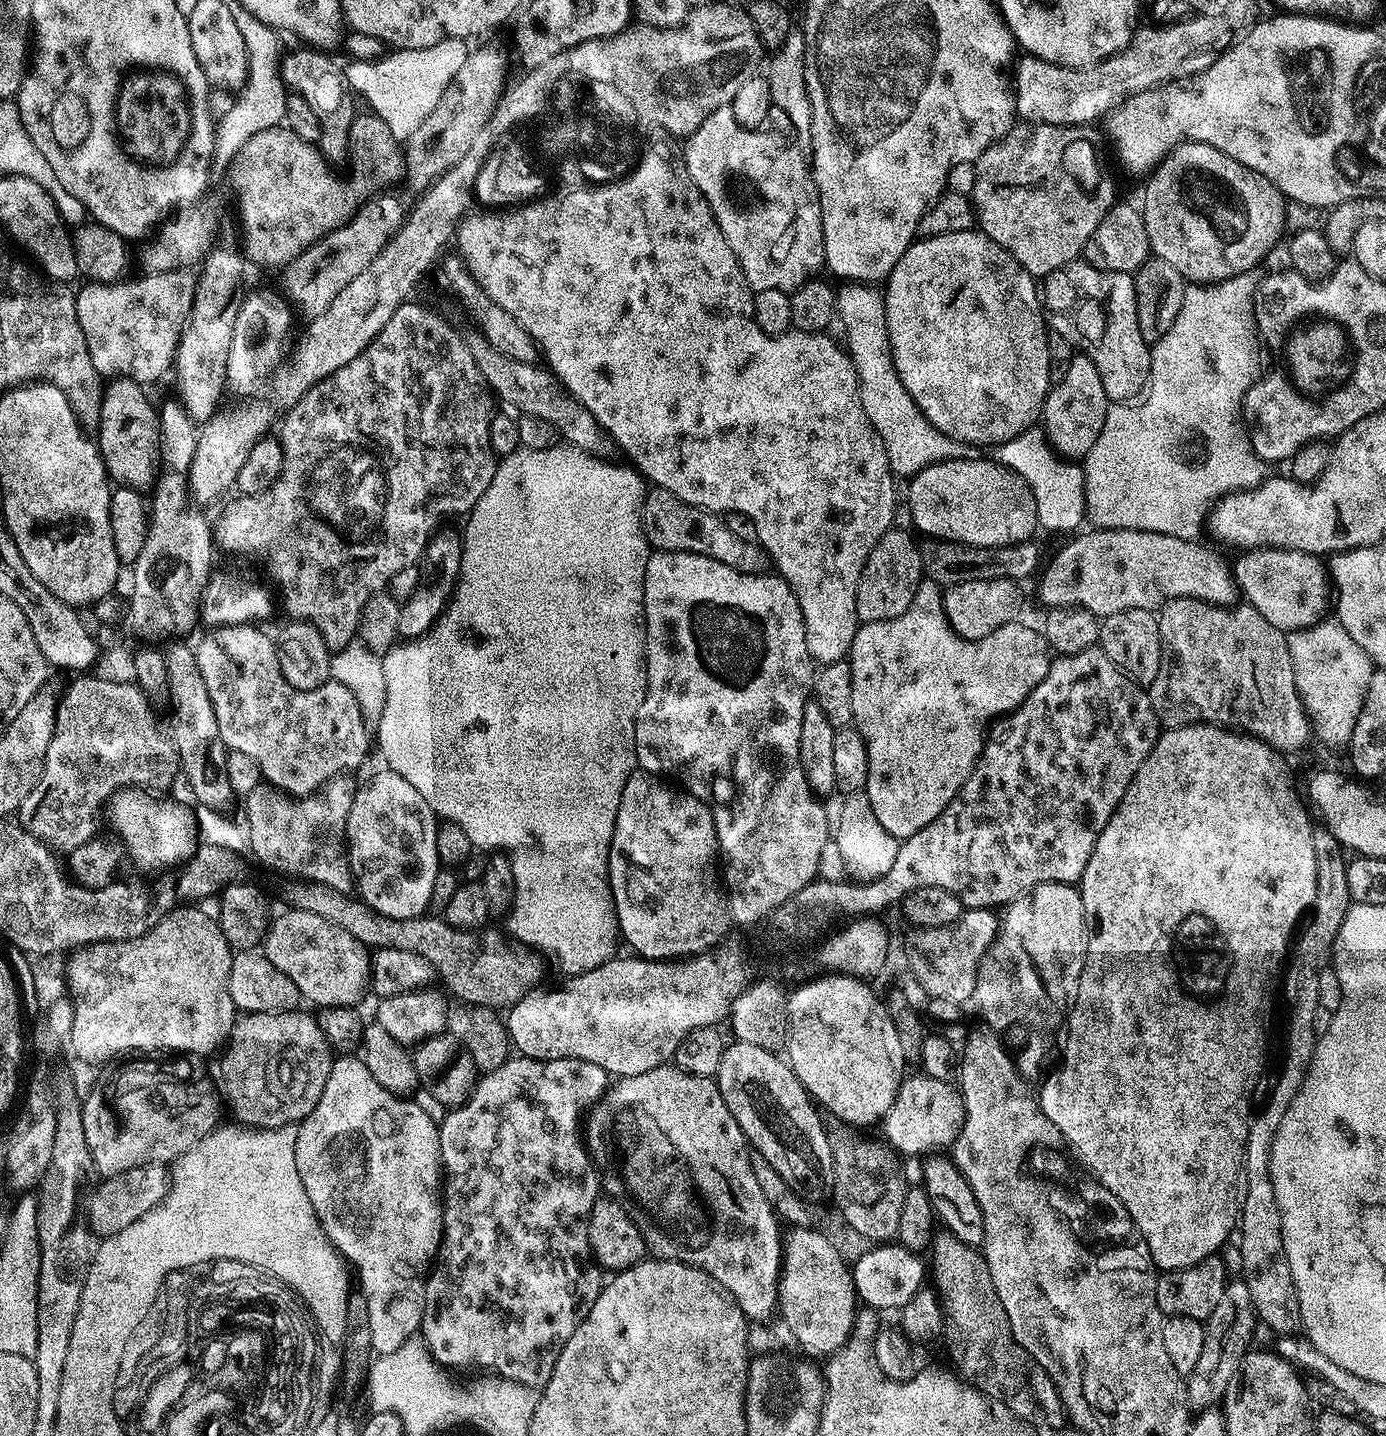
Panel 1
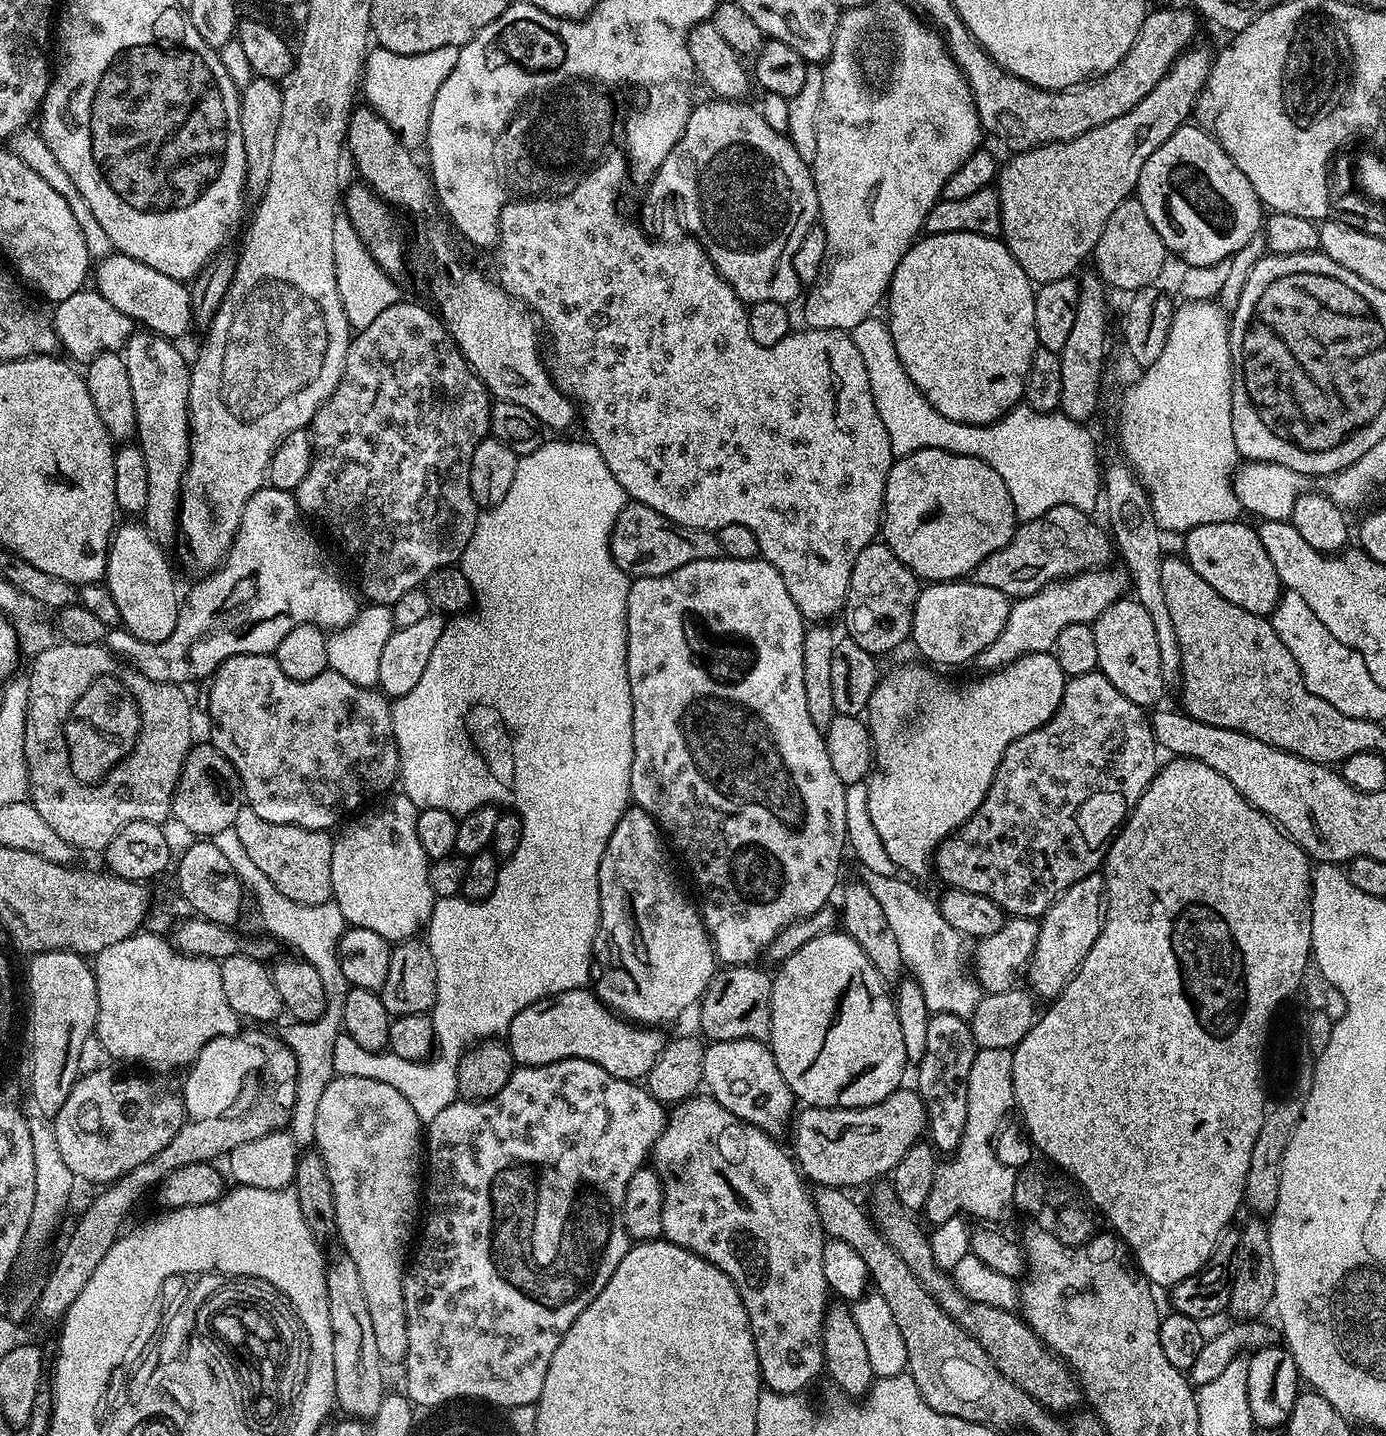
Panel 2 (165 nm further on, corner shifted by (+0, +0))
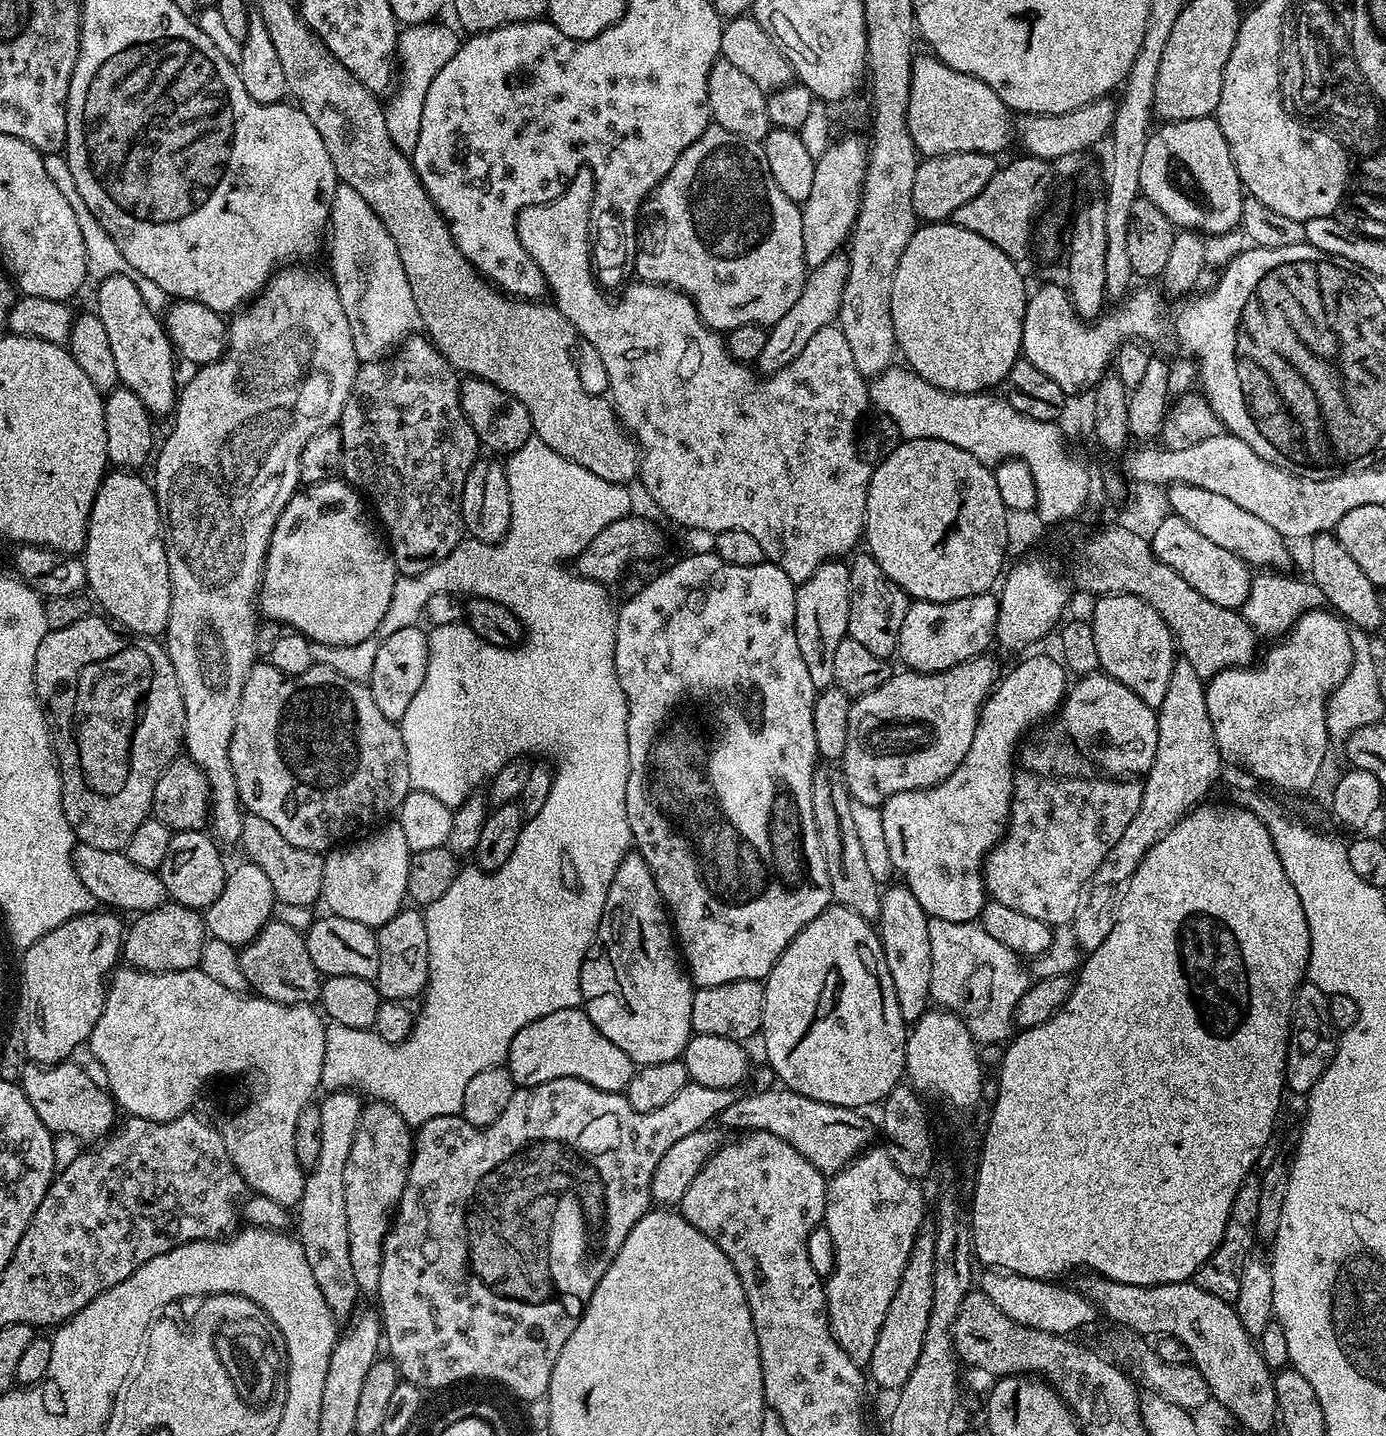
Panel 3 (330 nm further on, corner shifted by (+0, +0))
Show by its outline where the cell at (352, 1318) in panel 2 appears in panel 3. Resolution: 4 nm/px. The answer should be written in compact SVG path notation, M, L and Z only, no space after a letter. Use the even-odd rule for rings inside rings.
M352 1090L330 1092L323 1098L325 1100L319 1101L322 1114L322 1146L318 1153L318 1162L305 1175L304 1189L294 1212L294 1228L306 1254L306 1262L310 1262L314 1282L318 1282L322 1298L326 1298L329 1313L338 1322L344 1322L357 1311L356 1303L362 1299L358 1281L354 1279L354 1266L350 1266L350 1230L346 1218L344 1181L351 1144L360 1126L362 1100Z

